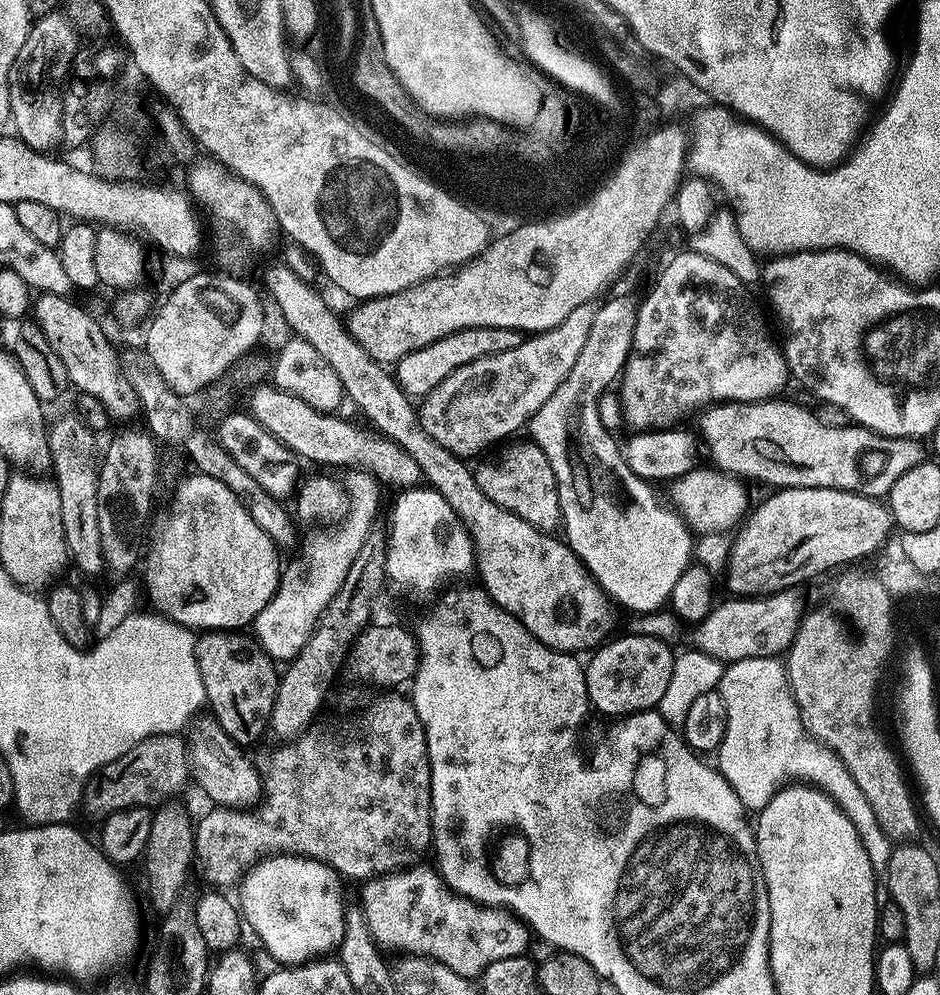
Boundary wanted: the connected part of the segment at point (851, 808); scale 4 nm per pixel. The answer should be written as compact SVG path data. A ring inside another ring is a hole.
M775 656L734 661L725 667L718 691L726 706L726 734L718 749L718 757L720 756L718 771L726 778L726 782L730 782L734 794L738 794L745 809L764 808L776 789L791 778L801 778L803 781L811 782L827 792L854 822L862 846L866 846L866 854L870 857L870 866L875 870L877 877L887 877L894 841L892 837L884 833L878 818L874 818L874 810L870 807L870 802L866 802L866 794L862 794L862 790L858 790L858 782L854 782L854 778L850 778L850 770L846 770L843 762L829 748L819 744L804 731L800 711L794 702L791 690L788 689L785 665Z

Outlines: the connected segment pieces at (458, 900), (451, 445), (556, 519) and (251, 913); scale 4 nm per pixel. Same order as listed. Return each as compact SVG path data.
M413 866L398 872L389 872L387 876L373 876L363 885L359 903L364 909L364 917L376 943L388 948L404 948L407 953L428 956L431 960L442 962L454 970L454 974L469 978L479 977L481 972L502 958L523 956L529 950L528 926L517 920L510 912L500 908L489 908L486 904L475 904L465 896L452 891L440 878L435 867Z
M595 303L578 306L557 328L533 333L510 350L459 367L421 401L418 415L423 429L464 460L522 430L570 374L597 310Z
M520 448L508 464L494 468L477 467L475 473L482 494L486 494L490 502L498 502L498 506L518 514L518 518L530 522L530 526L534 526L540 532L552 534L561 527L558 486L554 482L554 470L550 470L550 462L540 448Z
M269 856L268 859L255 864L244 876L244 879L240 881L238 885L238 891L240 891L238 908L242 913L243 923L247 927L248 924L252 927L253 934L264 943L265 950L277 960L275 962L277 965L291 966L293 964L303 964L309 960L321 957L323 954L331 953L328 952L331 948L332 951L339 949L342 942L342 934L344 933L344 908L342 903L340 904L340 883L342 883L342 880L338 873L329 864L322 863L321 860L309 860L306 856Z

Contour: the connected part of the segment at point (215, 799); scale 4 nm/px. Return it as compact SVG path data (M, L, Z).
M215 718L197 719L196 729L190 737L190 776L197 786L212 799L213 805L221 808L248 810L259 805L262 800L262 776L256 773L256 768L244 757L245 749L234 743L220 729Z

